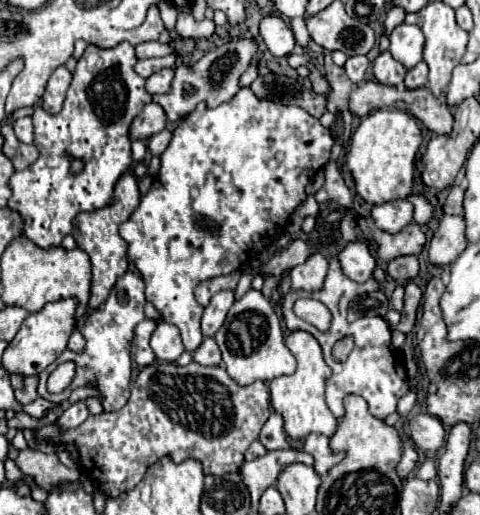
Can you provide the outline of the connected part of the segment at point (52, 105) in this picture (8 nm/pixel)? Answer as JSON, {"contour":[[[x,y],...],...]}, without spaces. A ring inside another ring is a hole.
{"contour":[[[61,65],[59,69],[53,71],[53,75],[47,81],[45,95],[43,95],[43,107],[47,111],[51,111],[51,113],[59,113],[61,111],[69,83],[71,83],[71,73],[67,71],[67,67]]]}

